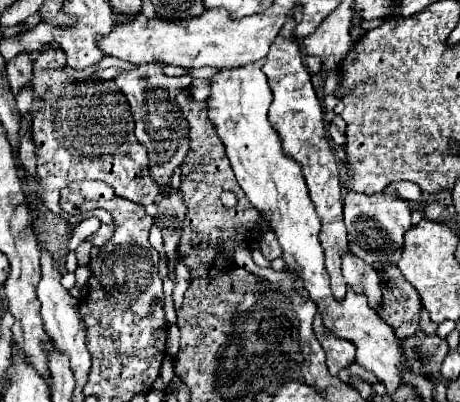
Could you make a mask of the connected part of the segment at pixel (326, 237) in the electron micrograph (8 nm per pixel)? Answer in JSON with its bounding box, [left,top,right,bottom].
[262,35,348,299]

